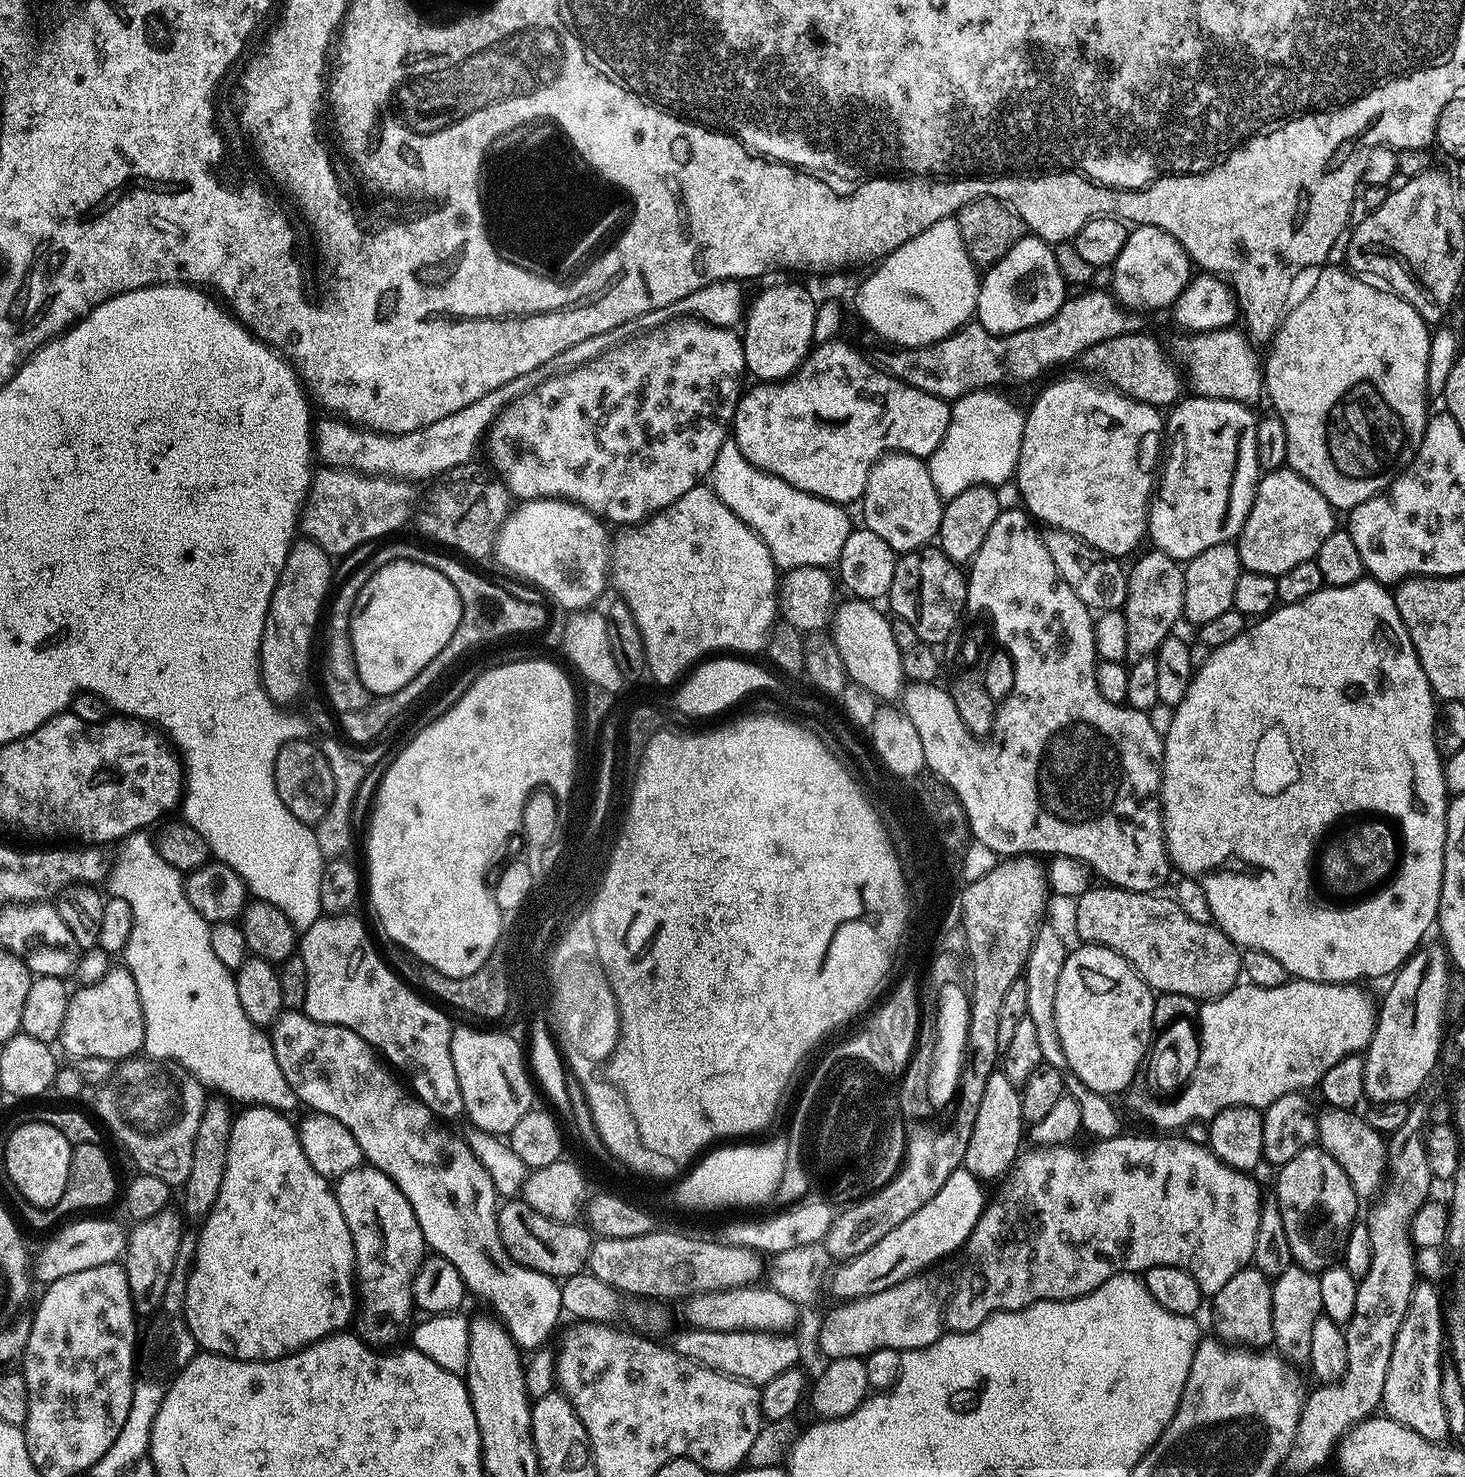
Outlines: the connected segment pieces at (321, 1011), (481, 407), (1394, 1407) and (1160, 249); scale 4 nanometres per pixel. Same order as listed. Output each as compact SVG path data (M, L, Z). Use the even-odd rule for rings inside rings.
M356 914L321 915L320 919L314 922L314 926L307 928L299 937L298 957L300 956L301 962L304 963L303 1012L314 1022L354 1030L354 1034L358 1034L366 1043L371 1044L397 1073L405 1072L408 1075L407 1083L411 1091L436 1117L461 1115L464 1112L464 1103L462 1090L458 1086L458 1074L454 1074L454 1062L450 1050L454 1024L453 1021L448 1021L449 1013L441 1010L419 991L416 993L408 989L411 987L389 967L385 957L383 960L376 953L376 948L368 937L367 926L352 915Z
M505 386L470 402L446 418L438 418L425 428L407 432L401 436L390 436L383 432L365 430L339 418L317 419L312 429L315 455L321 465L343 468L346 472L358 472L369 478L391 478L401 482L424 480L437 477L443 472L459 469L475 454L476 442L491 427L496 413L514 395L511 387ZM428 476L428 477L427 477Z
M1392 1348L1381 1401L1383 1413L1389 1419L1437 1442L1445 1441L1448 1434L1440 1362L1442 1352L1396 1352Z
M1137 224L1129 231L1128 241L1110 268L1110 288L1125 309L1145 308L1152 312L1155 308L1167 309L1176 303L1193 272L1194 265L1188 259L1188 251L1167 230L1149 224Z

